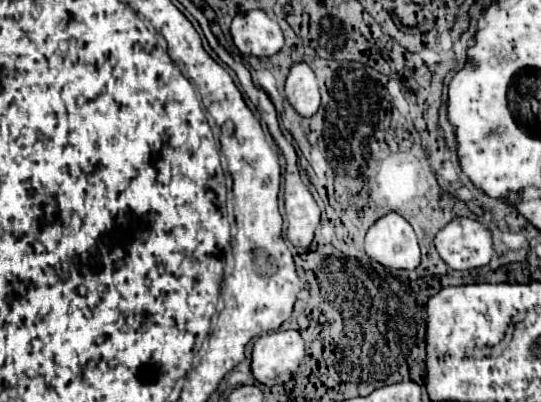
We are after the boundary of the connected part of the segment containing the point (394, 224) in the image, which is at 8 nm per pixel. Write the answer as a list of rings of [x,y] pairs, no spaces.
[[[390,211],[380,217],[366,233],[366,255],[384,267],[416,269],[420,263],[420,247],[412,225]]]

